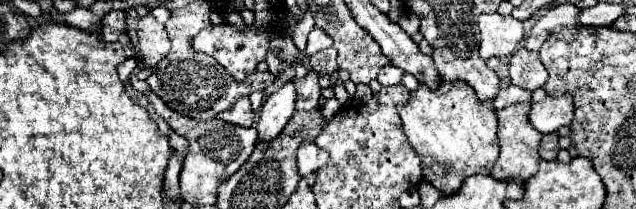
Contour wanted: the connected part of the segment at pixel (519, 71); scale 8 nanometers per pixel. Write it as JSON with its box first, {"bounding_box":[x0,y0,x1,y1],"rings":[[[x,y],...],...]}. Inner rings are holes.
{"bounding_box":[509,48,547,90],"rings":[[[519,48],[509,62],[509,78],[511,78],[511,84],[515,86],[537,90],[547,82],[547,70],[537,52]]]}

